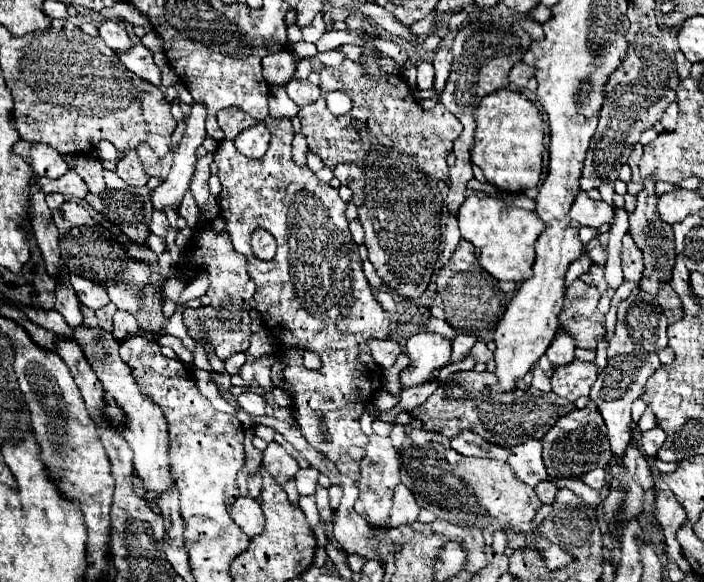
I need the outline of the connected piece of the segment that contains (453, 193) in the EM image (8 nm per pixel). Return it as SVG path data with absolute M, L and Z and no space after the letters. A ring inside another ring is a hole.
M493 22L493 26L483 26L483 24L467 24L463 28L457 30L455 42L453 42L453 68L449 74L449 80L445 84L445 90L441 92L441 102L443 106L453 112L461 124L463 124L463 132L461 136L455 140L453 152L457 156L457 162L453 168L449 168L449 180L451 180L451 188L447 194L447 208L453 216L457 216L459 206L465 200L465 190L467 190L467 182L473 178L473 170L471 170L471 156L469 150L473 146L473 130L475 130L475 122L473 122L473 110L477 108L477 104L481 102L483 96L499 90L499 88L507 88L509 80L509 70L513 68L513 64L521 62L523 52L531 46L531 38L525 30L511 26L509 22Z

